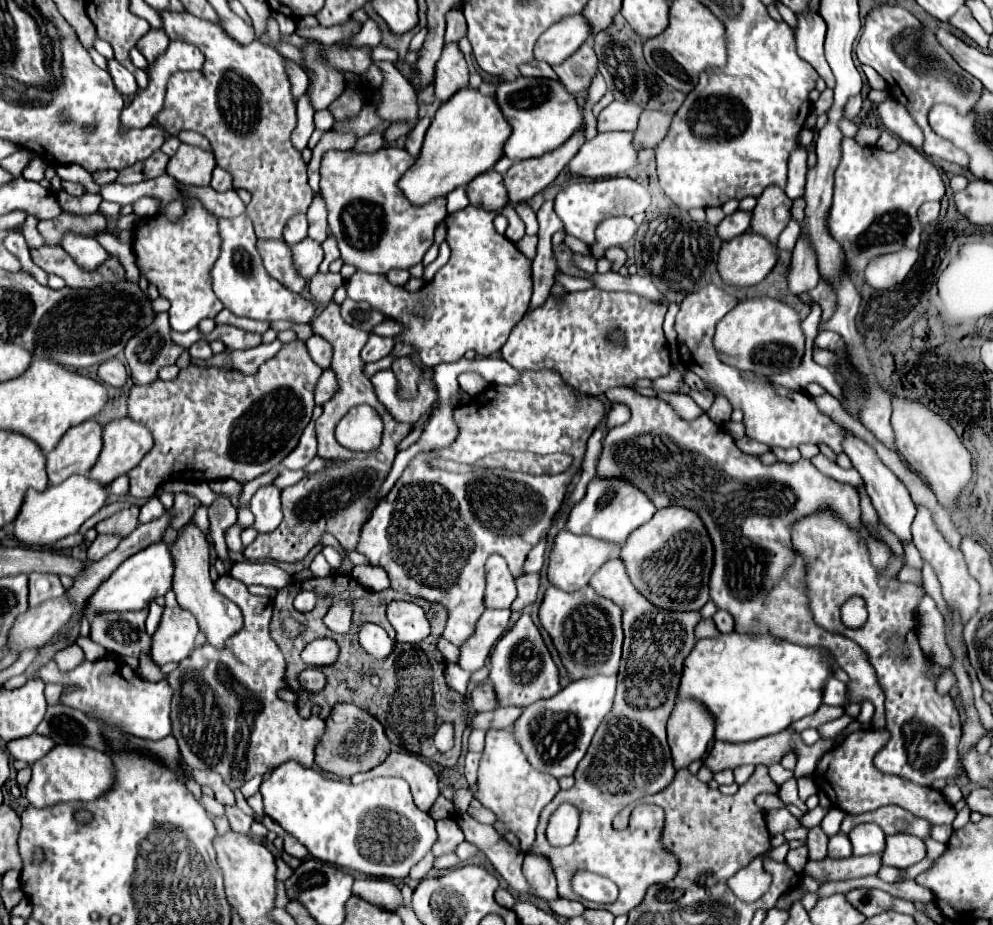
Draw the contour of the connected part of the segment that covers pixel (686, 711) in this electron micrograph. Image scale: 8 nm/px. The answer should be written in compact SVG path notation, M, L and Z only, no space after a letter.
M694 699L678 701L668 719L668 745L674 769L684 769L692 761L702 759L712 737L712 715L708 715Z

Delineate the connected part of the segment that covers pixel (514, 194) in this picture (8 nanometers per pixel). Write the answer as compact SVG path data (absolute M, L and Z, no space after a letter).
M586 123L566 143L562 143L562 147L554 149L552 153L544 153L542 157L514 163L504 173L504 185L508 191L509 202L528 201L544 187L548 187L558 177L558 173L568 165L568 161L578 153L578 149L584 145L586 141L584 129Z

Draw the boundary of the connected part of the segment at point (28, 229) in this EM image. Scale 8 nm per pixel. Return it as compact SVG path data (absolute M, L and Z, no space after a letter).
M28 217L24 223L22 223L22 235L24 236L30 249L39 248L44 245L44 240L36 227L36 219Z

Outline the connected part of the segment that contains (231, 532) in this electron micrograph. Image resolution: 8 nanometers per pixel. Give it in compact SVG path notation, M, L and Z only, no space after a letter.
M234 523L232 527L226 529L224 537L226 537L226 545L228 545L230 551L242 551L242 541L240 541L242 531L244 531L244 527L238 525L238 523Z

